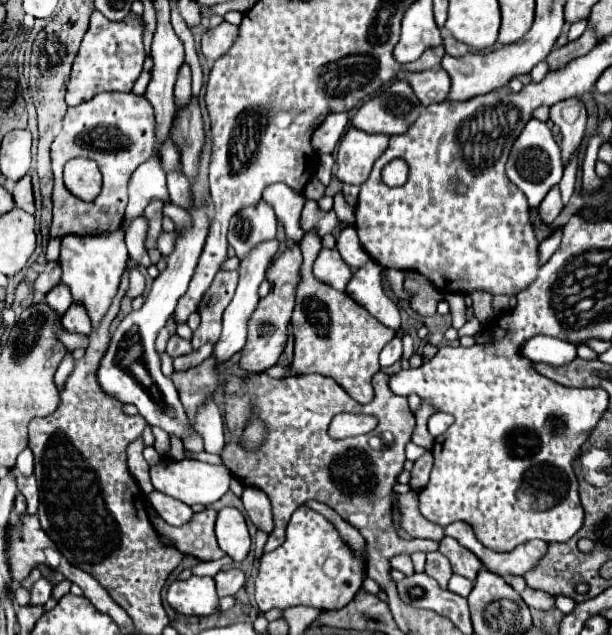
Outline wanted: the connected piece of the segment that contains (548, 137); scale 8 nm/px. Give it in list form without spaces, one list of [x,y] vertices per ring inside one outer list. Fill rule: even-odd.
[[[531,118],[519,138],[515,140],[509,160],[507,160],[507,176],[509,180],[527,196],[529,208],[537,208],[541,200],[547,196],[547,192],[559,184],[563,176],[563,164],[559,160],[559,144],[555,142],[551,128],[547,122]]]

